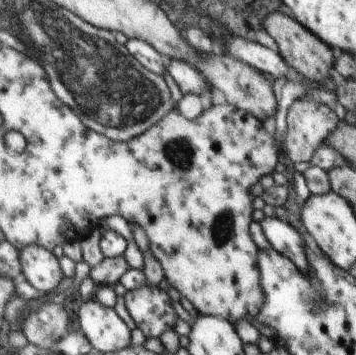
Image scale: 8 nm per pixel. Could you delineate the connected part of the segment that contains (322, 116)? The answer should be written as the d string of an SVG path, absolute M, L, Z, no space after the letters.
M305 97L291 105L287 133L282 149L298 167L308 166L315 150L323 144L340 122L329 106Z

